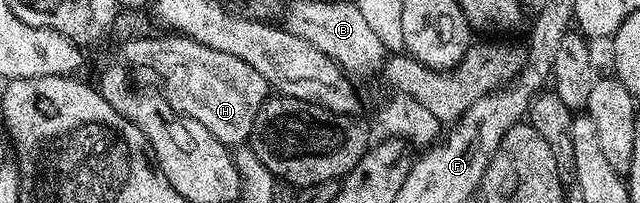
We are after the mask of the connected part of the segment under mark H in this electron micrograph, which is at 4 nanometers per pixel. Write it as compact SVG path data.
M164 35L168 36L140 36L137 40L126 41L123 63L133 69L145 68L160 78L174 70L183 72L184 88L191 94L173 95L178 110L194 118L194 122L202 122L218 142L229 146L243 145L251 137L258 110L270 95L266 78L262 78L254 66L246 66L242 58L222 54L222 50L210 50L210 46L199 44L189 36Z

